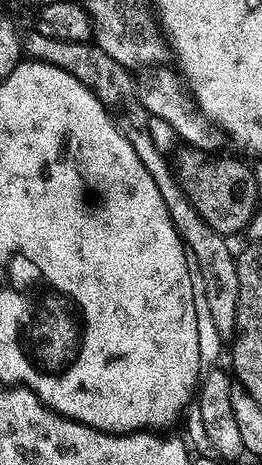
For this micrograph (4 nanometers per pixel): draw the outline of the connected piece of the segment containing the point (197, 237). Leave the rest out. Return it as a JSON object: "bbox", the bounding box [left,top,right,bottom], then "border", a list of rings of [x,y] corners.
{"bbox":[23,30,239,338],"border":[[[33,30],[30,31],[30,36],[28,33],[24,37],[23,48],[32,59],[42,60],[44,64],[51,66],[59,66],[59,70],[67,70],[67,74],[79,78],[79,82],[83,82],[83,86],[87,86],[87,90],[91,90],[91,94],[99,98],[99,102],[107,110],[123,138],[127,138],[127,142],[135,146],[135,154],[139,154],[139,162],[143,162],[147,174],[151,174],[155,187],[159,189],[163,206],[167,206],[167,214],[171,214],[171,222],[179,234],[181,243],[185,245],[186,253],[193,256],[195,262],[199,262],[199,270],[203,273],[203,294],[207,294],[207,310],[211,310],[211,322],[215,322],[215,330],[219,330],[222,338],[232,337],[239,302],[237,256],[229,249],[230,241],[211,230],[207,222],[203,222],[199,210],[195,210],[195,206],[182,190],[181,183],[177,181],[176,171],[171,167],[167,156],[155,147],[148,129],[150,114],[143,106],[143,102],[139,102],[139,84],[138,81],[133,81],[136,80],[134,73],[119,66],[115,58],[103,54],[103,50],[93,42],[67,42],[59,38],[47,38]]]}

